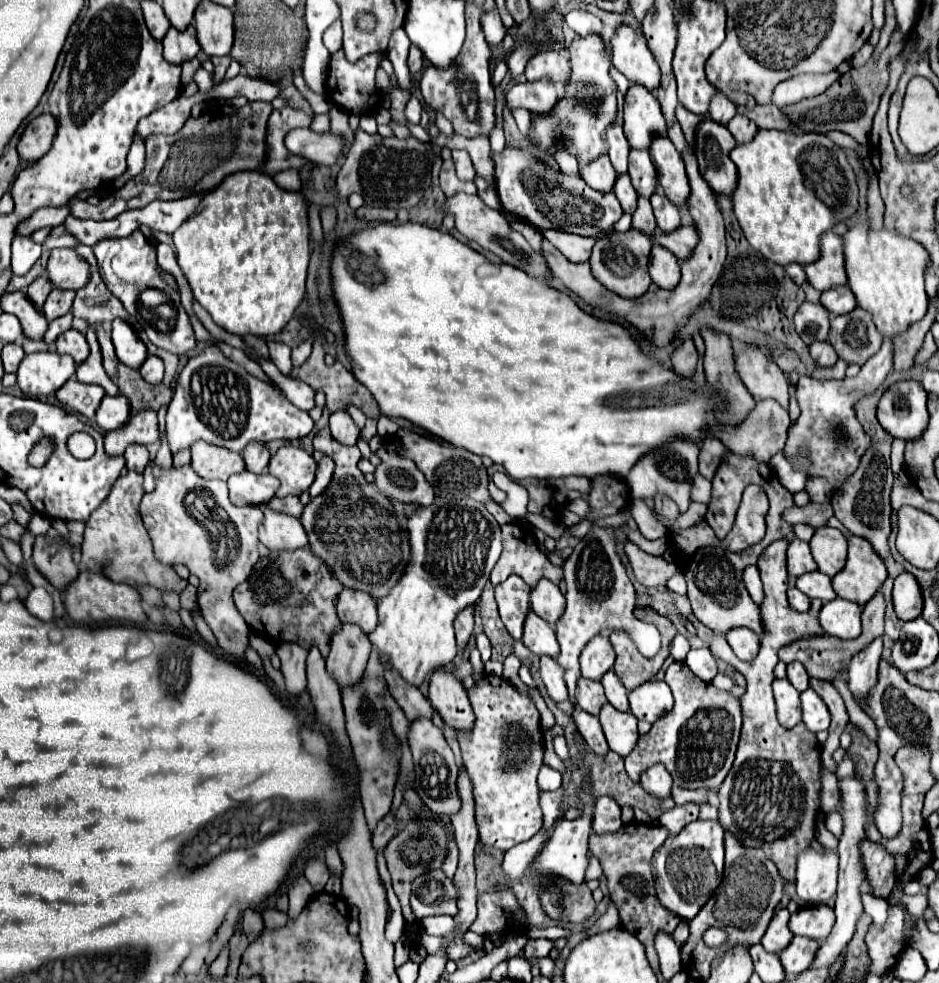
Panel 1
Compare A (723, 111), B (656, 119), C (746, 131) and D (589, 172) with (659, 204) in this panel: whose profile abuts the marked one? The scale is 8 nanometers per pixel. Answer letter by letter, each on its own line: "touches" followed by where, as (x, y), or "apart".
A: apart
B: apart
C: apart
D: apart

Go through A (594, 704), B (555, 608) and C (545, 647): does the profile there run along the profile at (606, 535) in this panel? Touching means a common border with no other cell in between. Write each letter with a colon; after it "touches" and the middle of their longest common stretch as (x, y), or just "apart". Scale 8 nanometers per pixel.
A: touches (575, 689)
B: touches (563, 611)
C: touches (557, 642)

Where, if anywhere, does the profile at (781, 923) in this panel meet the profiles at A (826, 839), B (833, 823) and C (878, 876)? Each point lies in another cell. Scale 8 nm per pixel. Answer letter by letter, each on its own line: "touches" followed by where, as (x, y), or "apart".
A: apart
B: apart
C: apart

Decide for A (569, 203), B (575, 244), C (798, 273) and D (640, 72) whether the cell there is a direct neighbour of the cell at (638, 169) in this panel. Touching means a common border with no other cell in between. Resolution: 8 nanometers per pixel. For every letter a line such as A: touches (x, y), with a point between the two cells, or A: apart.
A: apart
B: apart
C: apart
D: apart

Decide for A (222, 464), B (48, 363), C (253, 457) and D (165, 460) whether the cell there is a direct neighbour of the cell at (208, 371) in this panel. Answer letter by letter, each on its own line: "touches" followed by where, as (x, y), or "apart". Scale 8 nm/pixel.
A: touches (216, 444)
B: apart
C: touches (253, 441)
D: touches (168, 444)

